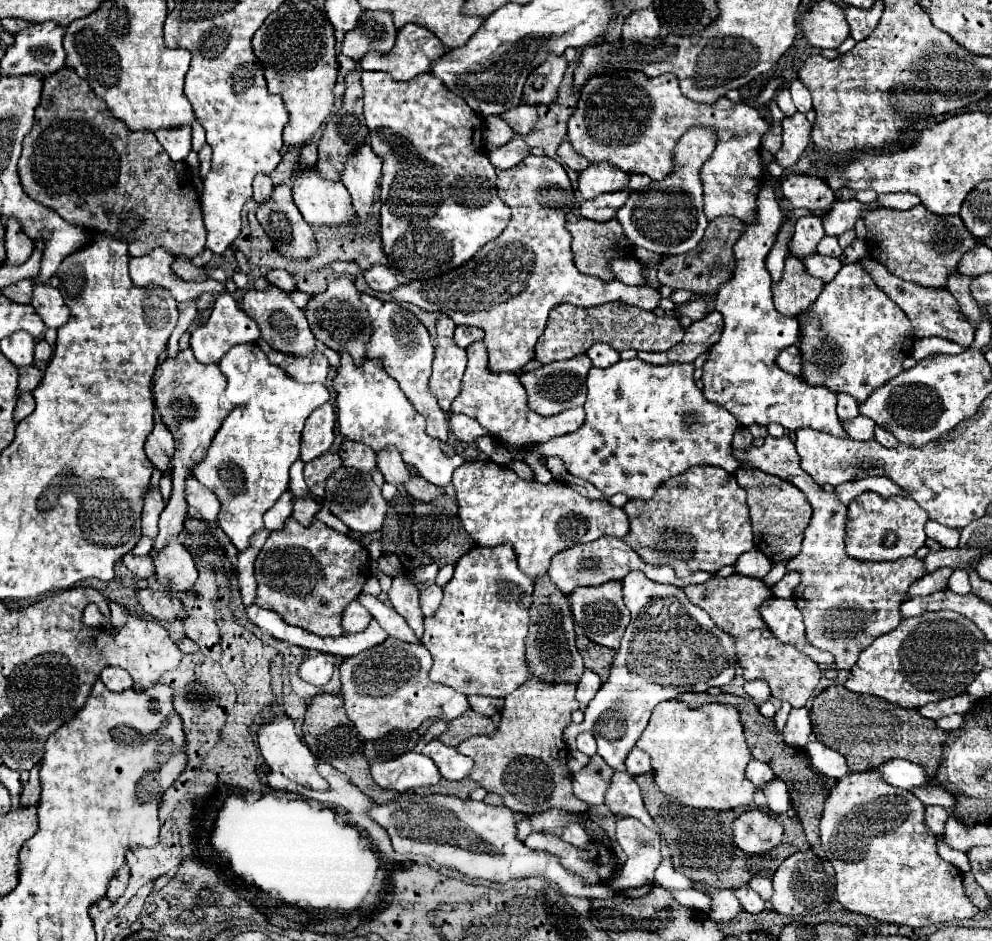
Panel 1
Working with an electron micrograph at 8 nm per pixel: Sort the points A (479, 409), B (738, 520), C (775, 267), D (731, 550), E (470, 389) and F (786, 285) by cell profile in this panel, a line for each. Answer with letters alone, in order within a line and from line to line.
A E
B D
C
F

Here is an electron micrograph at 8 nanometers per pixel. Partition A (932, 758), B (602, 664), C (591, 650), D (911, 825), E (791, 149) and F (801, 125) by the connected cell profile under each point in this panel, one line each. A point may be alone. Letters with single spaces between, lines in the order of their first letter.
A
B C
D
E F

